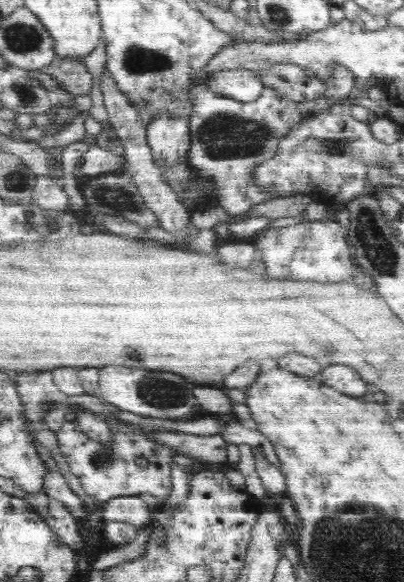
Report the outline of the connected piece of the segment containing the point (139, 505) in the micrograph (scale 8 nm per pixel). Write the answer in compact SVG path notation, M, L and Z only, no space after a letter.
M140 495L120 496L102 504L103 521L120 521L134 526L148 525L152 511Z

